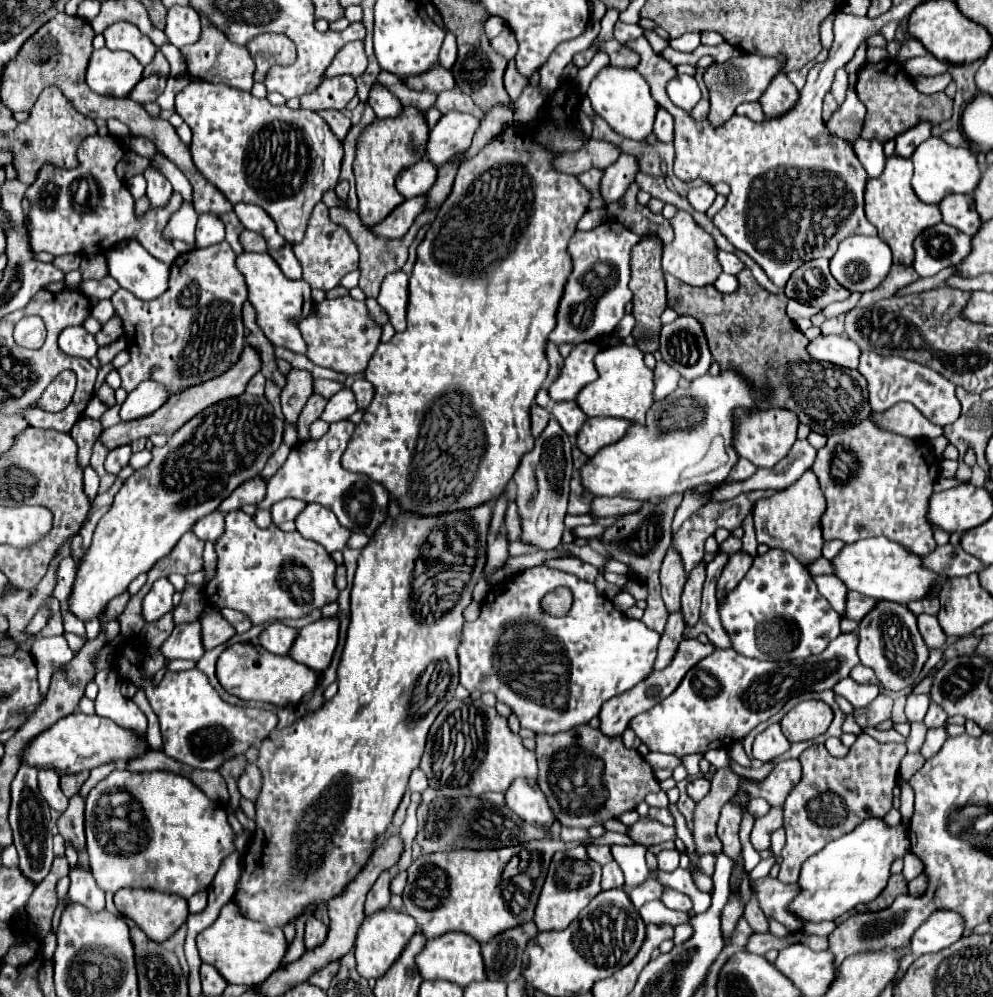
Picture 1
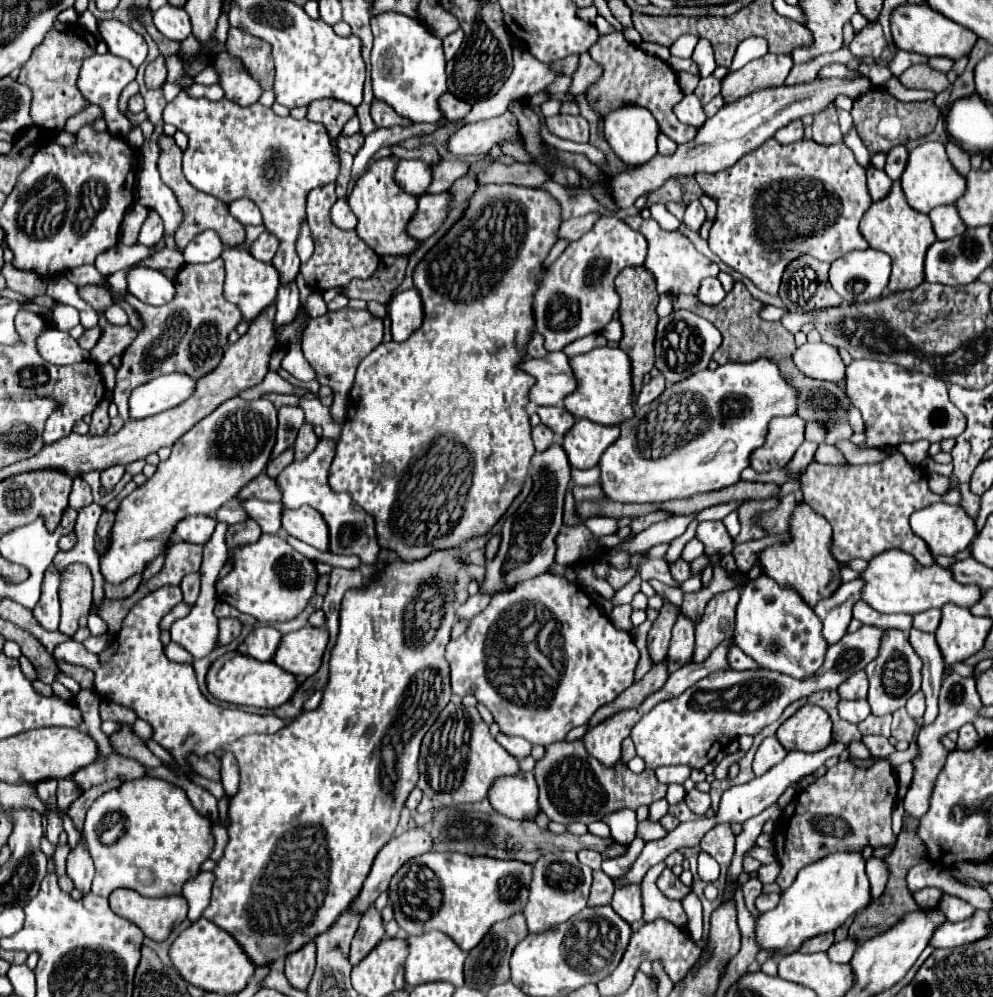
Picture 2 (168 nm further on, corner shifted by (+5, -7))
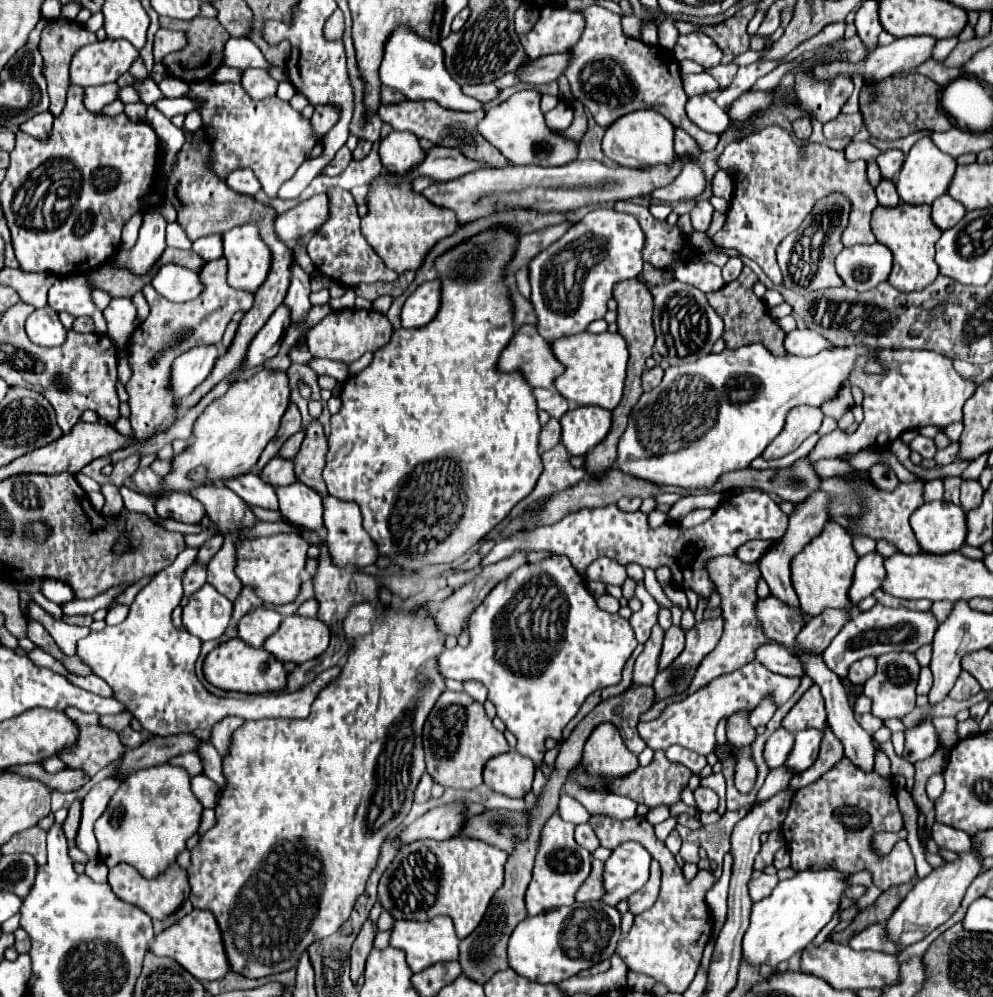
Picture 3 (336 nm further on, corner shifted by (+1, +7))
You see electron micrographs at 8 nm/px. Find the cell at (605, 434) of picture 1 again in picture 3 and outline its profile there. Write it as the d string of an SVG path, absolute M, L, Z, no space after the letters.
M575 407L561 417L561 443L567 447L569 455L585 457L591 453L609 433L613 425L613 415L601 407Z

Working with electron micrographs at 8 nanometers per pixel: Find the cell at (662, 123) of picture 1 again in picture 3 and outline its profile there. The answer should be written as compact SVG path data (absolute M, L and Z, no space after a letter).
M675 129L675 153L677 155L699 155L699 147L693 137L689 137L683 129Z

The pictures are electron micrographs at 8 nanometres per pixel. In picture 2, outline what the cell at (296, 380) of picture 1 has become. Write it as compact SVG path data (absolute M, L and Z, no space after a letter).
M281 407L279 409L279 429L277 429L277 443L273 447L271 461L281 455L285 449L293 447L299 427L305 423L305 415L299 407Z

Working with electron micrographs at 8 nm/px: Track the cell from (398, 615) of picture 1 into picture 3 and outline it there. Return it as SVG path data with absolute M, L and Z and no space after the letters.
M361 601L349 609L343 621L343 633L349 639L347 643L351 645L347 653L347 661L341 667L339 677L333 679L317 695L309 717L305 719L253 719L253 721L245 721L233 733L229 755L223 759L227 789L221 791L219 805L215 807L217 825L211 831L207 831L205 835L201 835L199 845L191 851L191 867L187 869L189 883L191 883L191 903L197 909L213 911L213 915L217 917L217 923L221 925L225 951L229 953L231 971L237 971L251 979L281 973L281 971L295 967L301 953L313 941L335 933L345 923L345 919L349 919L357 897L363 893L365 883L371 871L375 869L383 841L403 823L413 803L413 791L421 775L425 773L421 729L433 705L445 691L445 679L439 673L439 665L437 665L439 655L445 649L445 639L431 615L431 609L427 605L415 605L411 609L397 609L389 605L383 609L379 617L371 617L371 603Z

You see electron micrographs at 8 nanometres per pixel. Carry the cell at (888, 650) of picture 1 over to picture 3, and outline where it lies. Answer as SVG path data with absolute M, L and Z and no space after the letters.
M891 651L891 653L885 653L885 655L879 655L877 657L877 673L863 685L863 693L873 701L873 707L871 707L871 713L883 721L887 719L901 719L903 715L907 715L913 707L915 707L915 685L917 685L917 677L919 677L919 663L917 659L913 657L913 653L907 653L907 651Z

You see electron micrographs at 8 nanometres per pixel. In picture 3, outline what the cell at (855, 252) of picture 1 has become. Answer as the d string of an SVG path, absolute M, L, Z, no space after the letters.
M853 245L843 249L837 259L837 275L849 289L873 289L875 285L887 281L891 273L891 251L881 245Z

